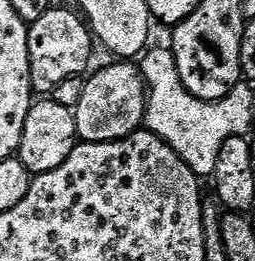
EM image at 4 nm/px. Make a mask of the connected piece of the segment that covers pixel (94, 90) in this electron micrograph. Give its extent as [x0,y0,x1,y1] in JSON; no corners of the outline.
[72,63,147,143]

